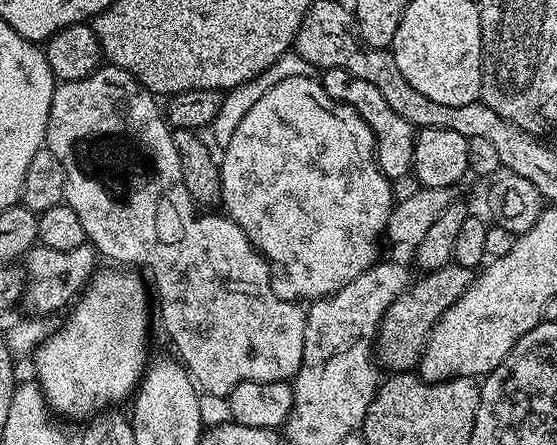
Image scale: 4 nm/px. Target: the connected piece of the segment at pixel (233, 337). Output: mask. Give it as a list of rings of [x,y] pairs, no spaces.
[[[107,63],[98,69],[94,69],[91,74],[89,74],[85,79],[77,79],[76,81],[64,81],[62,83],[56,84],[55,94],[53,95],[53,103],[49,107],[49,119],[47,120],[47,139],[45,142],[45,147],[49,151],[53,151],[53,155],[57,155],[57,159],[61,159],[61,167],[65,167],[65,179],[67,180],[67,196],[65,198],[65,204],[69,207],[73,207],[73,211],[77,211],[77,215],[81,219],[81,227],[85,227],[85,235],[87,236],[87,241],[94,245],[96,254],[108,257],[108,262],[111,263],[122,263],[127,267],[139,267],[135,265],[144,265],[147,269],[152,269],[155,272],[155,289],[157,292],[163,296],[163,302],[160,303],[159,309],[163,312],[163,329],[165,332],[171,336],[171,341],[175,344],[175,349],[179,354],[177,354],[178,360],[182,362],[188,373],[191,374],[196,386],[202,392],[212,393],[213,395],[221,395],[226,397],[228,393],[233,391],[233,387],[237,387],[237,383],[242,381],[286,381],[290,382],[294,378],[295,373],[301,367],[301,351],[305,347],[305,313],[301,308],[298,309],[298,304],[295,301],[287,301],[284,297],[279,297],[275,293],[275,287],[273,284],[273,269],[269,264],[266,257],[251,244],[249,238],[245,235],[243,228],[235,221],[232,221],[230,217],[226,215],[220,215],[220,217],[203,217],[200,221],[195,221],[195,212],[197,212],[197,206],[194,201],[192,201],[189,191],[185,187],[183,182],[183,172],[181,171],[181,159],[179,158],[179,152],[177,147],[174,145],[174,139],[172,137],[173,130],[170,125],[167,124],[164,114],[161,112],[161,105],[158,105],[156,94],[150,93],[149,90],[144,87],[135,77],[131,77],[123,69],[117,68],[115,65]]]

